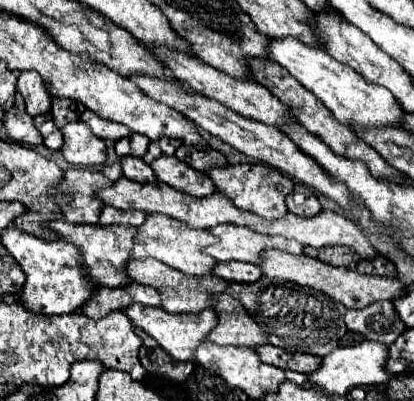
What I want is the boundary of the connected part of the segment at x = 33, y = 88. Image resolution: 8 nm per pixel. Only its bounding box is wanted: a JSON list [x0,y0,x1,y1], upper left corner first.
[17,71,51,117]

